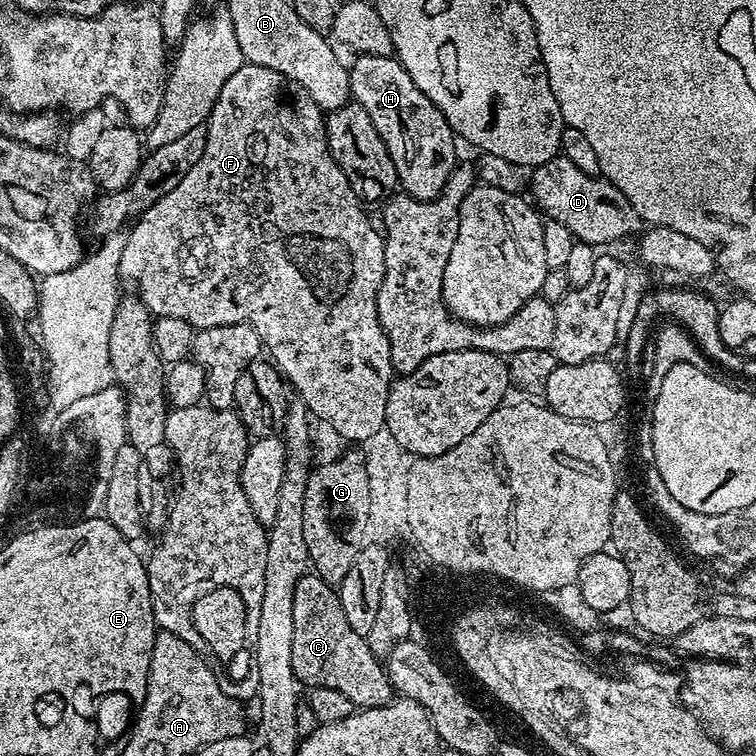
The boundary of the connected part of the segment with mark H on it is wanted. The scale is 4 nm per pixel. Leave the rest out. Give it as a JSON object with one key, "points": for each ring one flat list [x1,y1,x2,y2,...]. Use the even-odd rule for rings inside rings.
{"points":[[362,55,353,60,356,61,351,62,348,69,351,99,370,114,374,130,378,130,382,142,386,142,386,150,390,150,390,158,394,158,399,187,415,200,438,199,452,177,452,171,458,167,458,137,450,122,446,122,442,110,414,86,414,78,406,74,399,60,392,56]]}

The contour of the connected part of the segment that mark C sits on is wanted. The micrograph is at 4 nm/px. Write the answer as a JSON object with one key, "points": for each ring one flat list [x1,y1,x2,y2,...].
{"points":[[305,574,294,589,293,672,301,685,338,690,360,710,381,708,394,699,381,657,375,656,367,639,354,634,346,622,339,591,315,574]]}

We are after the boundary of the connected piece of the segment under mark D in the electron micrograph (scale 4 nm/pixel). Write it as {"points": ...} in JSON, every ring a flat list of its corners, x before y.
{"points":[[562,154,531,169,530,192,531,188,535,207,547,219,562,222,562,226,566,226,566,230,570,230,570,234,574,234,581,244,612,244,623,236,635,237,643,233,646,227,638,210,630,206,626,194,622,194,618,186,603,178,582,174,582,170,578,170,578,166,574,166,574,162]]}

